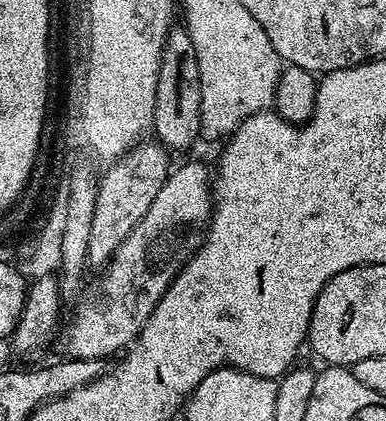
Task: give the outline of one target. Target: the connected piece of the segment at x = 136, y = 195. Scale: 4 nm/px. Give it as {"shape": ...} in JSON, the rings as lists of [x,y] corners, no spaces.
{"shape":[[[145,138],[110,163],[113,165],[106,170],[105,177],[100,177],[97,186],[94,218],[91,220],[91,236],[88,239],[86,254],[90,265],[108,264],[121,243],[131,234],[131,230],[135,230],[135,226],[147,214],[147,210],[151,210],[155,194],[159,194],[163,182],[169,177],[169,157],[170,153],[164,144],[153,138]]]}

